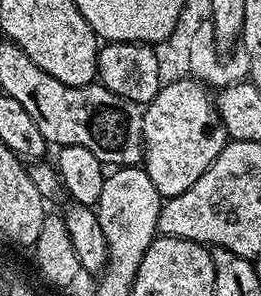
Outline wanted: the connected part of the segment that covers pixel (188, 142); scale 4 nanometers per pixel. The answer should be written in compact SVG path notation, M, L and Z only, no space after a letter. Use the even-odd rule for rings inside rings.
M186 78L168 87L167 84L160 86L157 97L146 104L143 112L145 175L163 197L188 190L218 158L229 140L216 100L207 96L208 88L194 78Z

